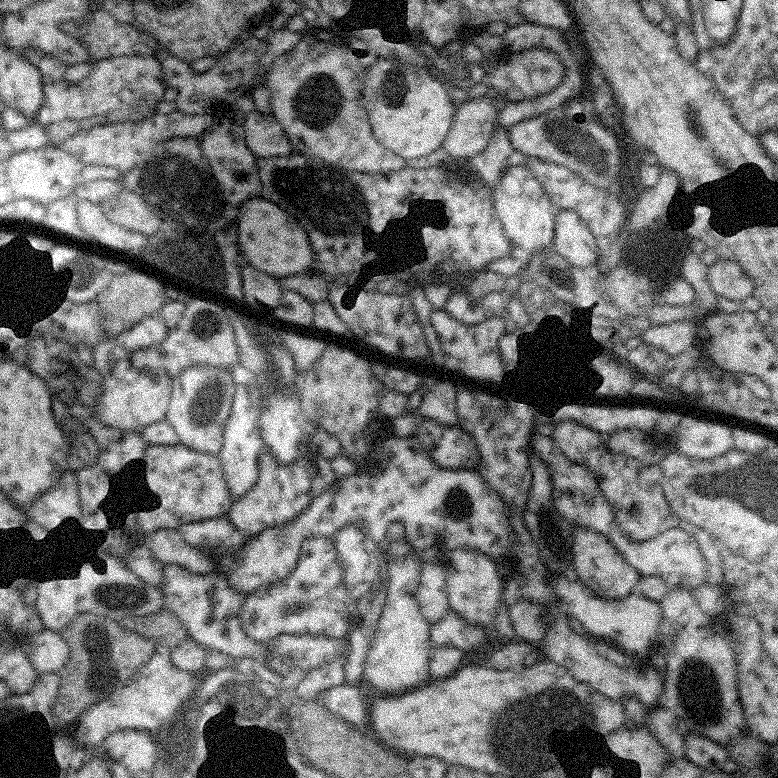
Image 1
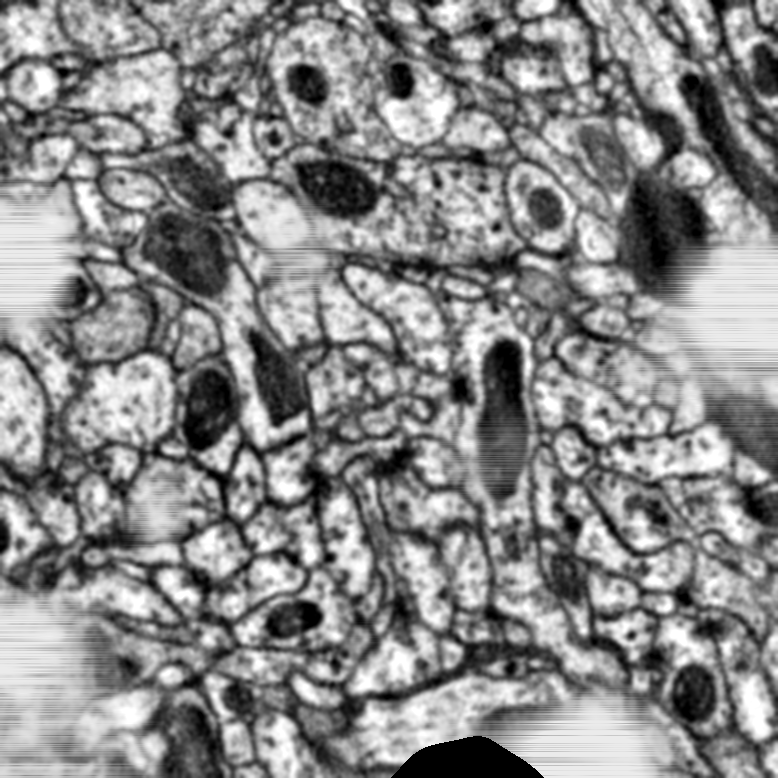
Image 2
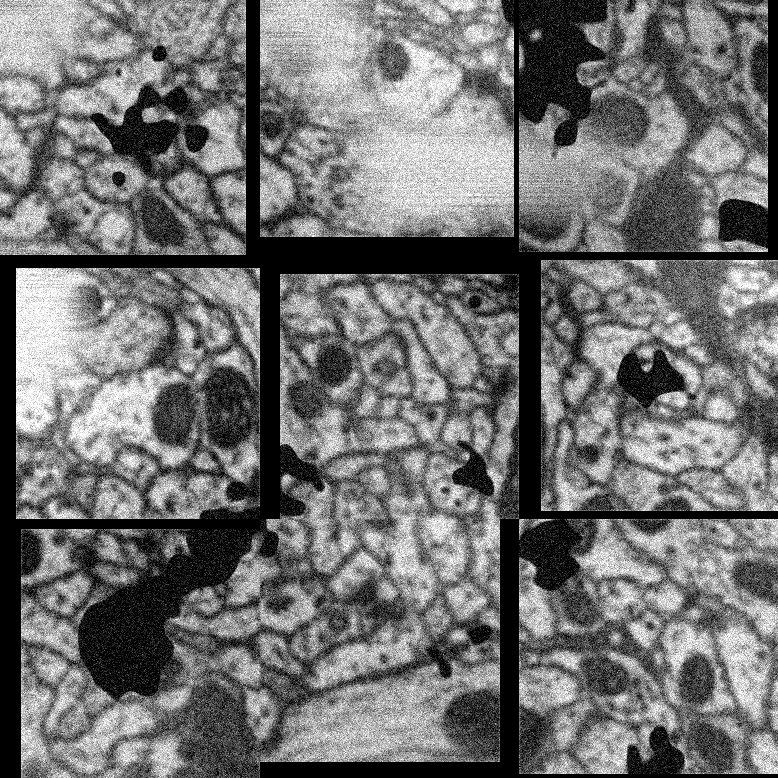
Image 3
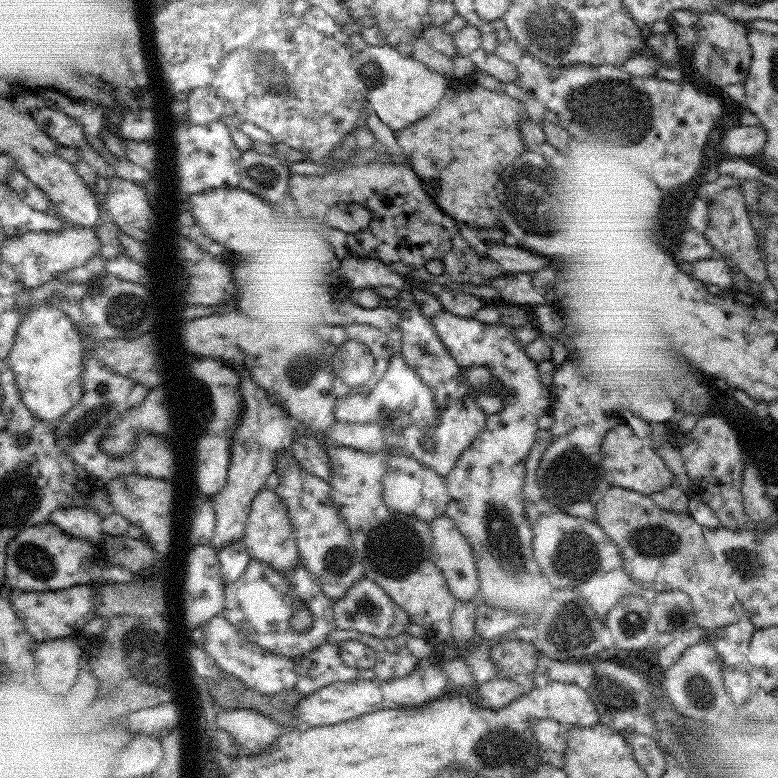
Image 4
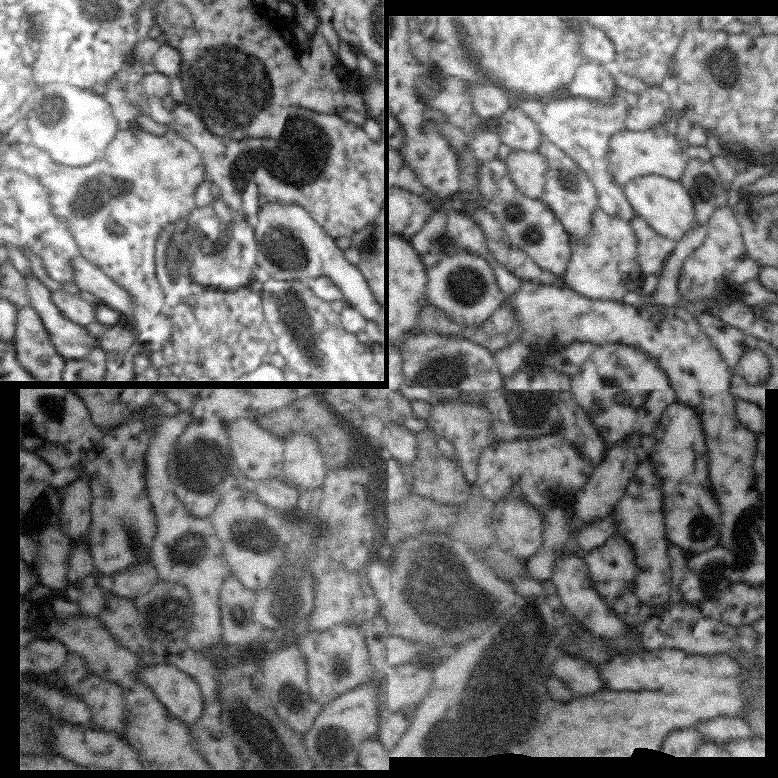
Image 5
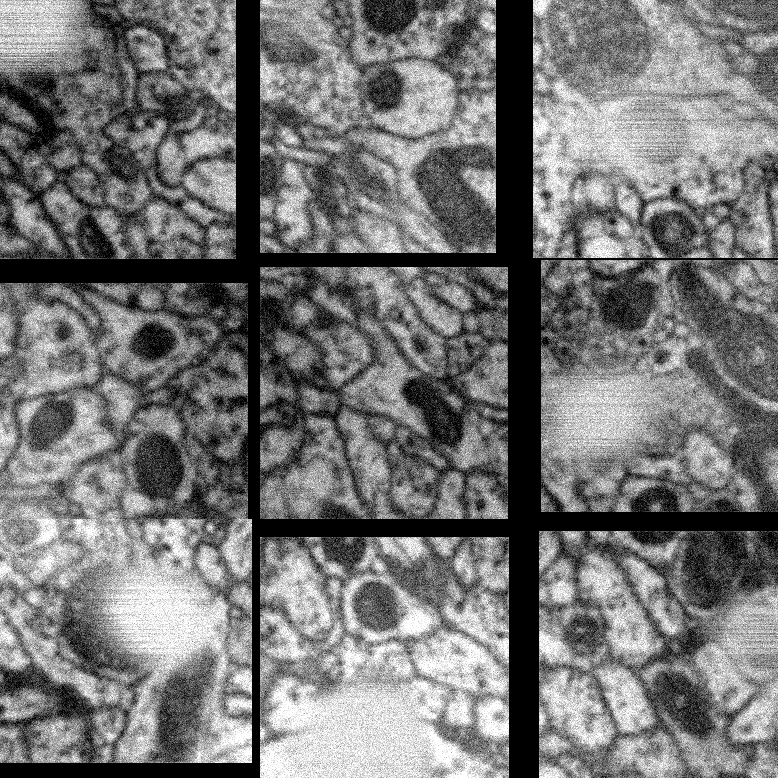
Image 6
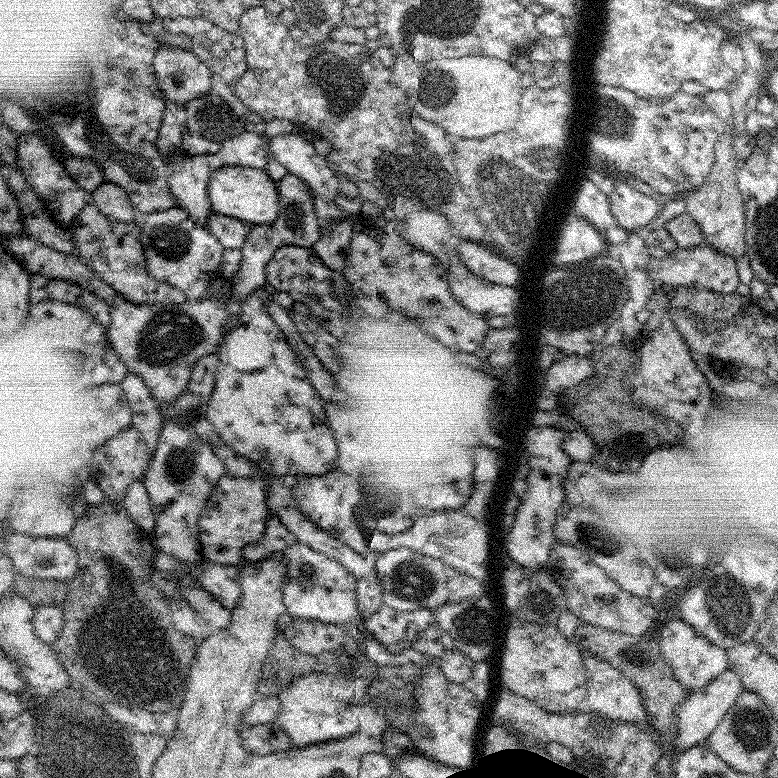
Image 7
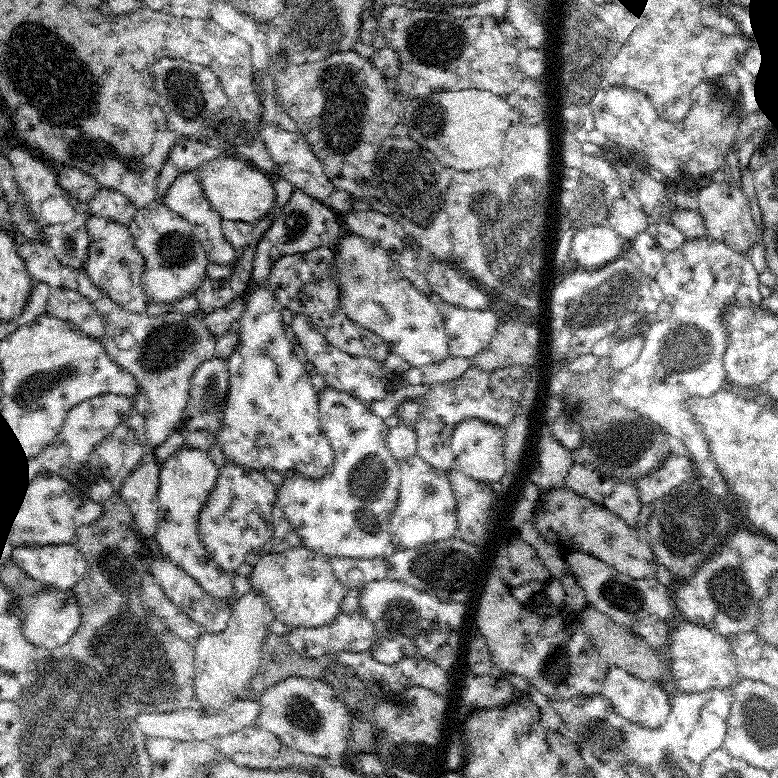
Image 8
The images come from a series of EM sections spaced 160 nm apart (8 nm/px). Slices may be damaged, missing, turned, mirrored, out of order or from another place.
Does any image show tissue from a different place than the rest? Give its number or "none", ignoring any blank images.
none

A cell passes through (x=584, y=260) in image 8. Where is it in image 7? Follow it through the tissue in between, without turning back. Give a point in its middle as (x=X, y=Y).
(x=569, y=239)

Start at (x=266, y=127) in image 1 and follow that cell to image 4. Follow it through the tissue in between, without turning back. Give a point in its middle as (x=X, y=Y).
(x=263, y=174)

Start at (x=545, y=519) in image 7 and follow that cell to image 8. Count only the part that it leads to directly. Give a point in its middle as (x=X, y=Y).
(x=549, y=461)

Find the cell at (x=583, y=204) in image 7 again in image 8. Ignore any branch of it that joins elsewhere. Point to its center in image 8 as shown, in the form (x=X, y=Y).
(x=627, y=221)

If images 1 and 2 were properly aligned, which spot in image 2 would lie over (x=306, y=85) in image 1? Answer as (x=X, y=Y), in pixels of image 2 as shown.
(x=309, y=75)

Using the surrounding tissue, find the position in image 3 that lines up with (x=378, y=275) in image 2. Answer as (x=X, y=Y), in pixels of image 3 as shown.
(x=399, y=289)

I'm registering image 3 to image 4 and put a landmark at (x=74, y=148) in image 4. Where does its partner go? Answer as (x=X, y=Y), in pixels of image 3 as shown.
(x=23, y=128)

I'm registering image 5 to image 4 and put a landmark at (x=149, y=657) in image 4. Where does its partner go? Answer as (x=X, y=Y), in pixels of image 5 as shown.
(x=435, y=589)

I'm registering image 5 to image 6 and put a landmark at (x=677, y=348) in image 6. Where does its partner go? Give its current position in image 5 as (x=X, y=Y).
(x=273, y=374)

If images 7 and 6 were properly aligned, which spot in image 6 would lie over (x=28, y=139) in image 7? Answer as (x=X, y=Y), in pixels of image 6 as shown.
(x=1, y=123)

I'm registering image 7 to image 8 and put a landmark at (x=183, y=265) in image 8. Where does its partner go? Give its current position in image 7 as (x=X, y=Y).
(x=182, y=260)

